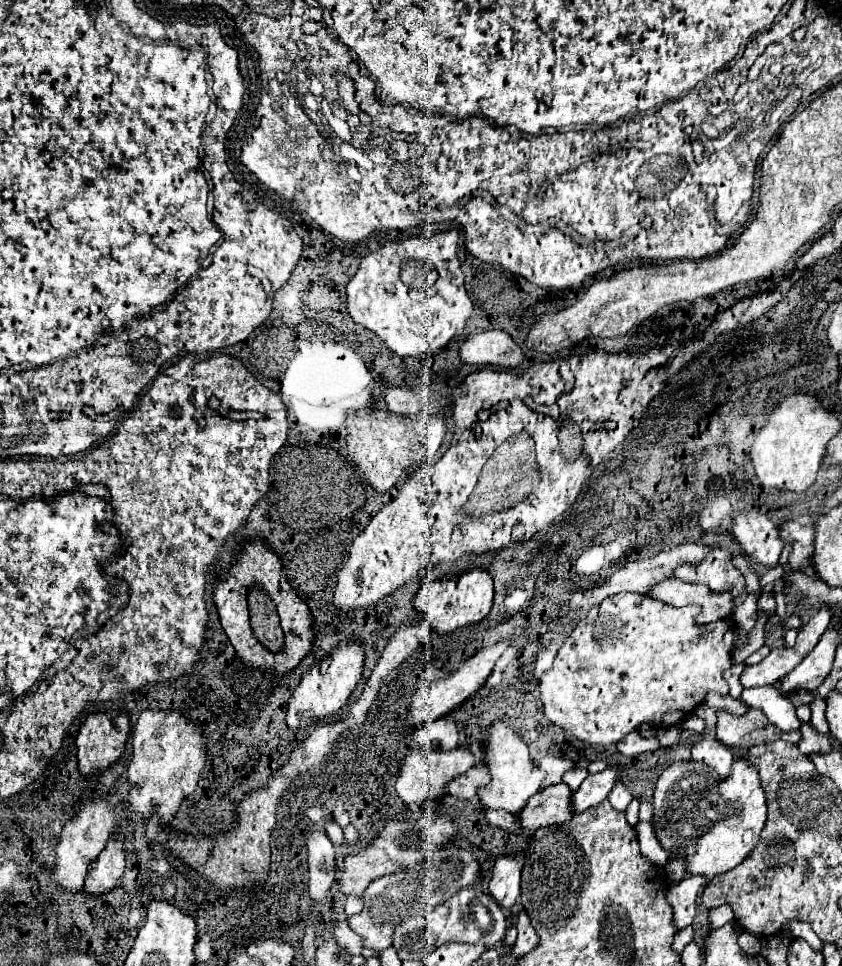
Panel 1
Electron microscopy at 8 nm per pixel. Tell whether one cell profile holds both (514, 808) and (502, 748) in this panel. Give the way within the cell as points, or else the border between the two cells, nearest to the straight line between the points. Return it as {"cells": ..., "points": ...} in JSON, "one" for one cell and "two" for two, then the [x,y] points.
{"cells":"one","points":[[507,779]]}

